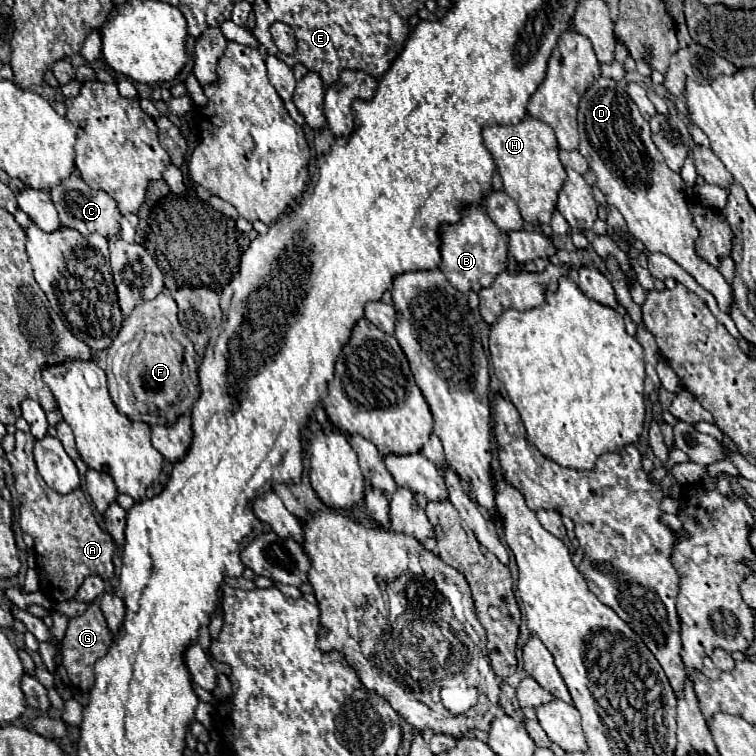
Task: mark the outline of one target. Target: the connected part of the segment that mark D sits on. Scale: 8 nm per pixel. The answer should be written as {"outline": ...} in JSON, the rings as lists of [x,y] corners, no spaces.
{"outline":[[[599,77],[581,97],[577,121],[581,135],[579,153],[585,155],[589,169],[597,175],[597,187],[603,191],[607,203],[619,209],[635,239],[643,241],[647,251],[669,255],[717,299],[719,309],[729,311],[733,301],[731,285],[695,253],[697,229],[687,209],[687,185],[679,173],[673,173],[665,165],[659,149],[653,145],[649,123],[641,117],[625,87],[613,79]]]}

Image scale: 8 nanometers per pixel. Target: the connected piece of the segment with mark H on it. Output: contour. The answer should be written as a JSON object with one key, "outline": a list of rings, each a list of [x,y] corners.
{"outline":[[[525,117],[517,125],[489,125],[483,129],[485,147],[491,151],[497,171],[503,179],[503,189],[517,201],[527,223],[549,223],[555,211],[557,193],[563,187],[567,173],[559,161],[559,145],[553,129],[543,121]]]}

